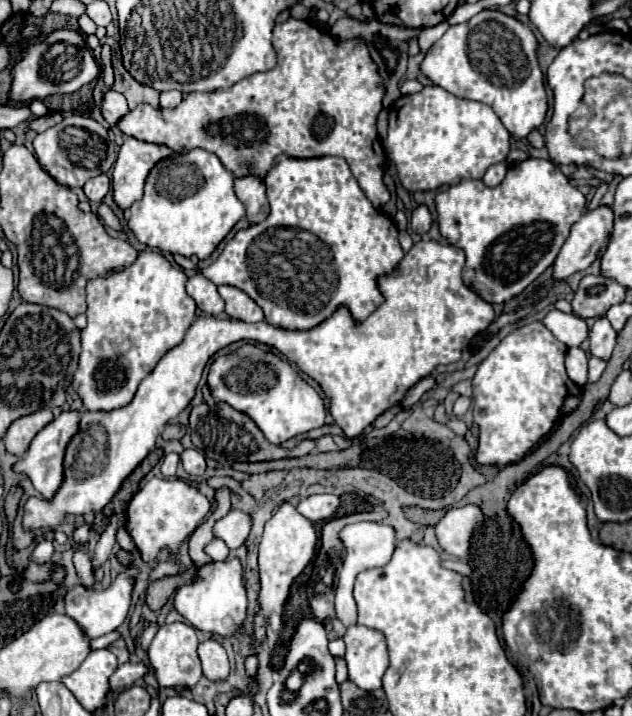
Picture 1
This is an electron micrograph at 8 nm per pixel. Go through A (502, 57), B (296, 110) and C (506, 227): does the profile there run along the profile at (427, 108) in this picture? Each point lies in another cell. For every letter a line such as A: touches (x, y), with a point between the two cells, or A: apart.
A: touches (479, 102)
B: touches (384, 150)
C: touches (460, 182)

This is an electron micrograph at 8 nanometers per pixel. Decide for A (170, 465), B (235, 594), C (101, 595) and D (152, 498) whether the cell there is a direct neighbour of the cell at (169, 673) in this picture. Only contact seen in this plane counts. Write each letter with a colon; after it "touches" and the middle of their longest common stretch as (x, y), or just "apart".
A: apart
B: touches (192, 625)
C: apart
D: apart

